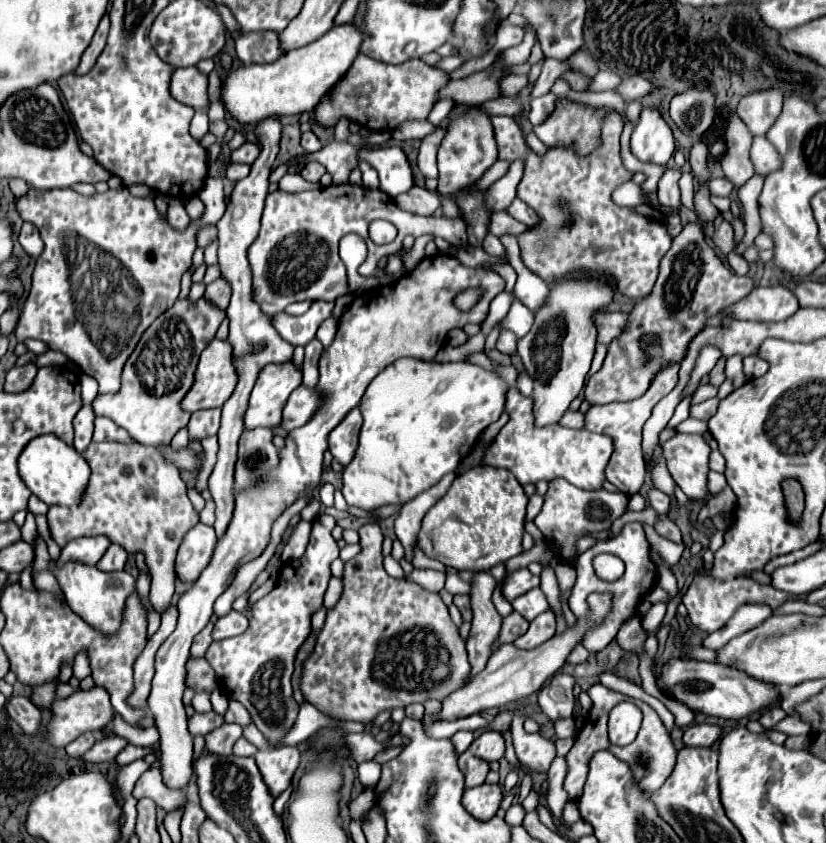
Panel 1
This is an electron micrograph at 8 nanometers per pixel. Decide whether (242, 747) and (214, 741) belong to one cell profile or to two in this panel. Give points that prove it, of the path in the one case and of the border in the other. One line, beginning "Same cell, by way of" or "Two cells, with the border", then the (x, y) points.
Two cells, with the border (233, 753), (233, 746), (235, 745), (235, 742), (237, 742), (237, 740), (239, 740), (239, 738), (242, 737)

